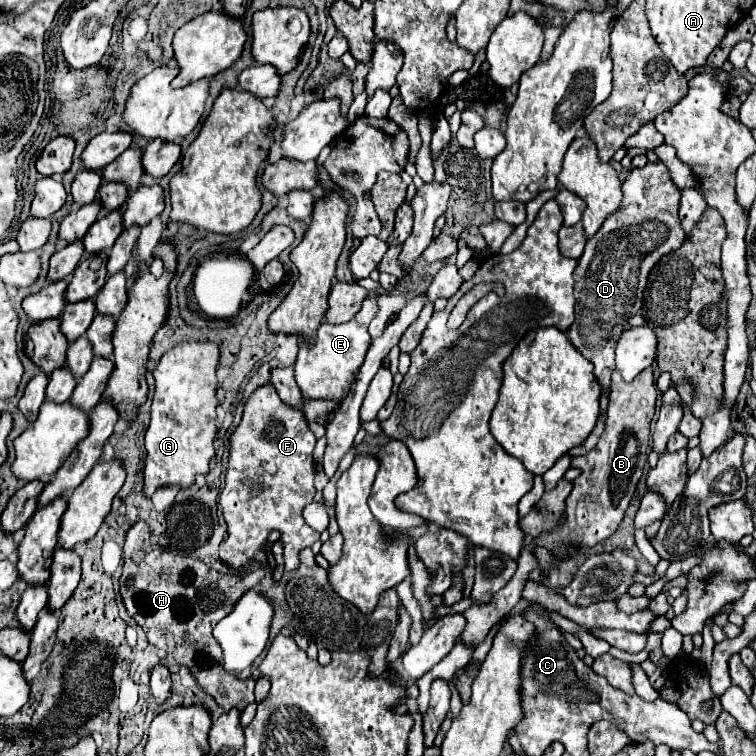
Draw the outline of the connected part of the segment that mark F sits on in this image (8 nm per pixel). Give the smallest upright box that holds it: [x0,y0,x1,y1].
[220,384,320,570]

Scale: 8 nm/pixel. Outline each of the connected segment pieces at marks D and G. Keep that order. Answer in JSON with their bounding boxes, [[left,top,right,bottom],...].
[[566,160,686,394],[144,342,218,498]]

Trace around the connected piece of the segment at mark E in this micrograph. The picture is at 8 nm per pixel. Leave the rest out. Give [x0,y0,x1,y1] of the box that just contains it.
[294,298,378,402]

